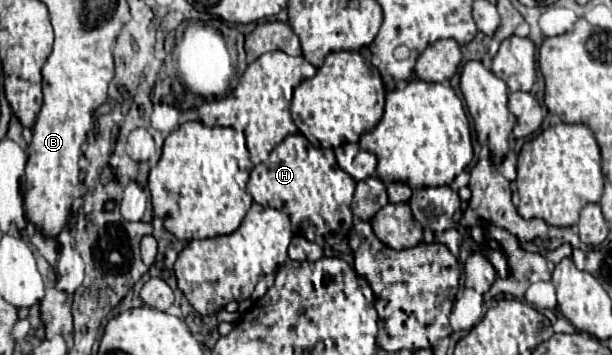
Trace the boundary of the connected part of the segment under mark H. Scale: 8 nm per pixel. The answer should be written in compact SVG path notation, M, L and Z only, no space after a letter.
M288 135L270 157L256 165L250 173L248 193L264 207L286 213L292 221L294 235L300 235L312 243L336 245L342 243L352 227L352 195L356 181L338 167L333 149L314 147L304 135Z

